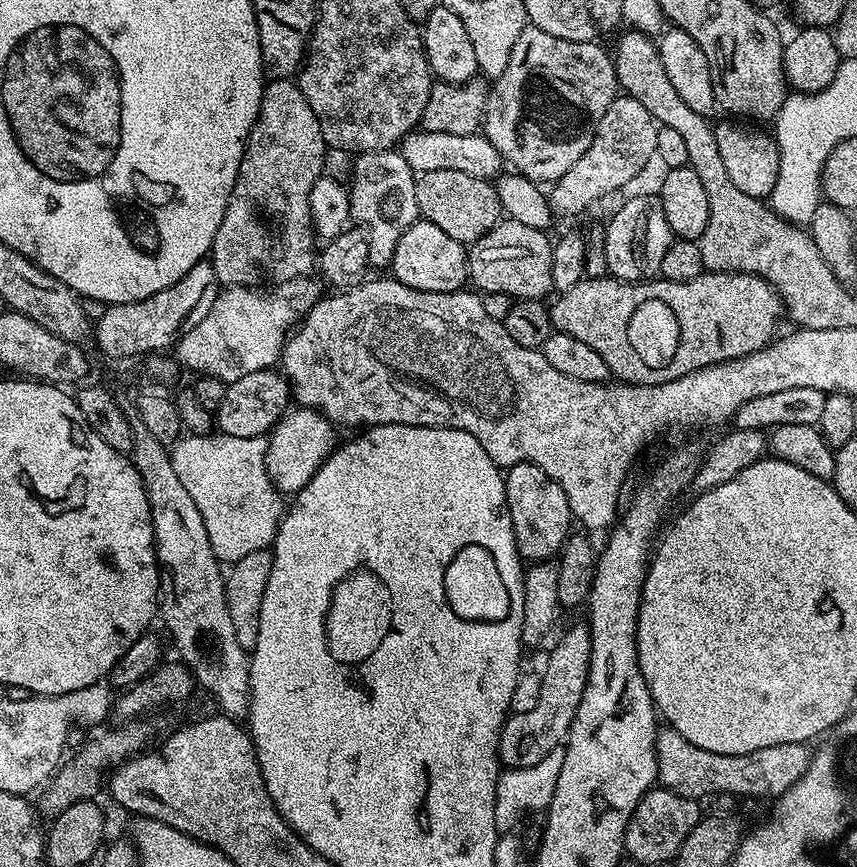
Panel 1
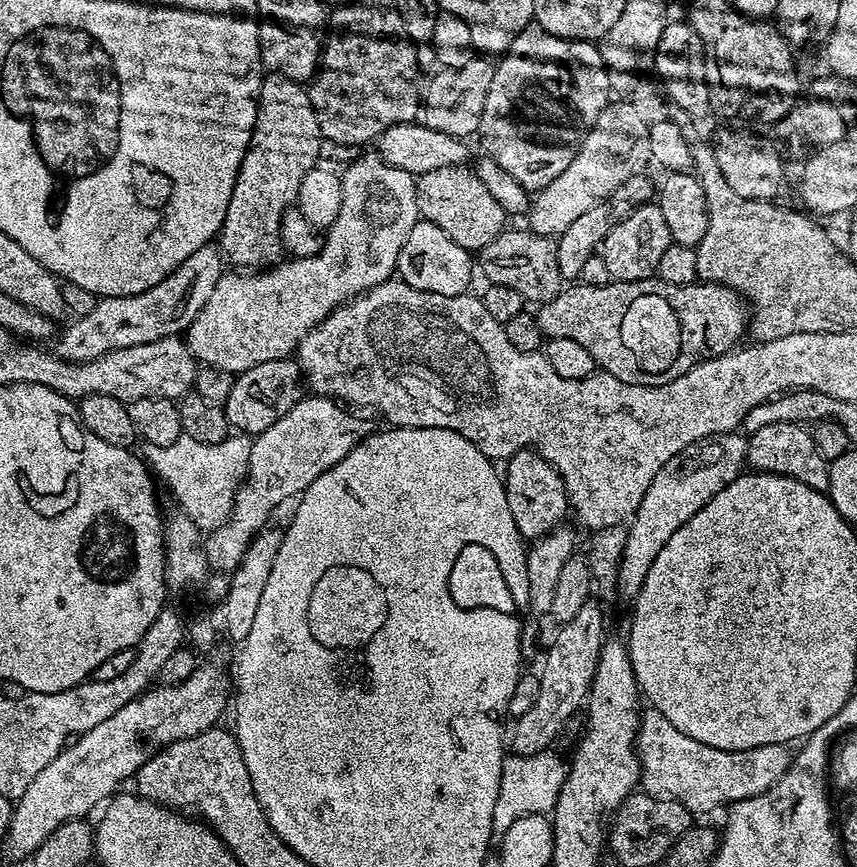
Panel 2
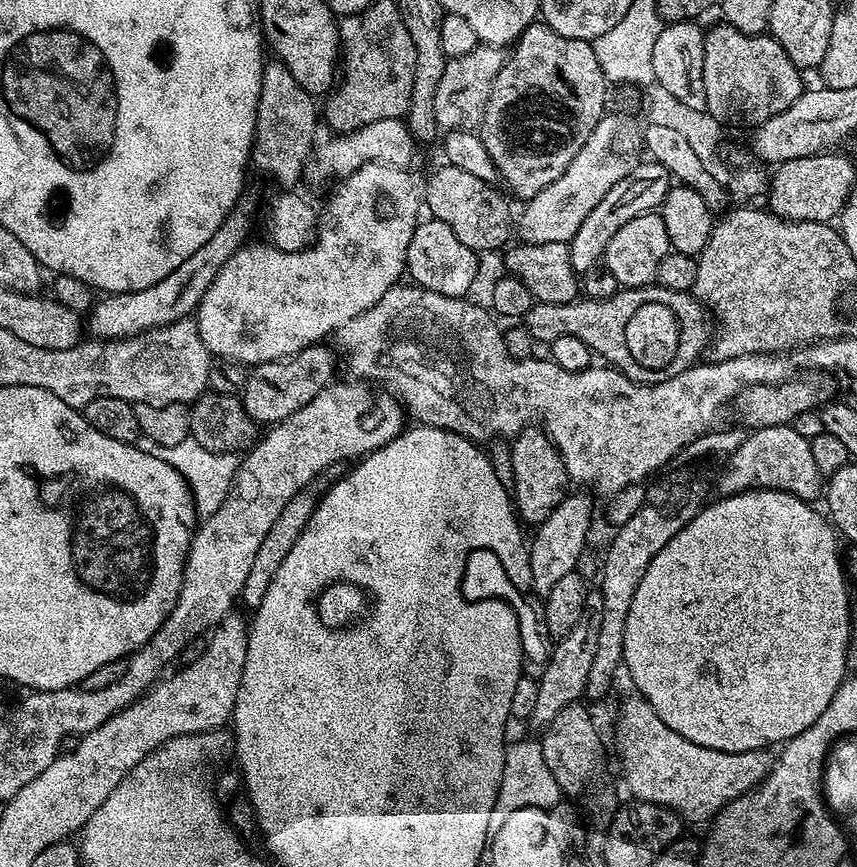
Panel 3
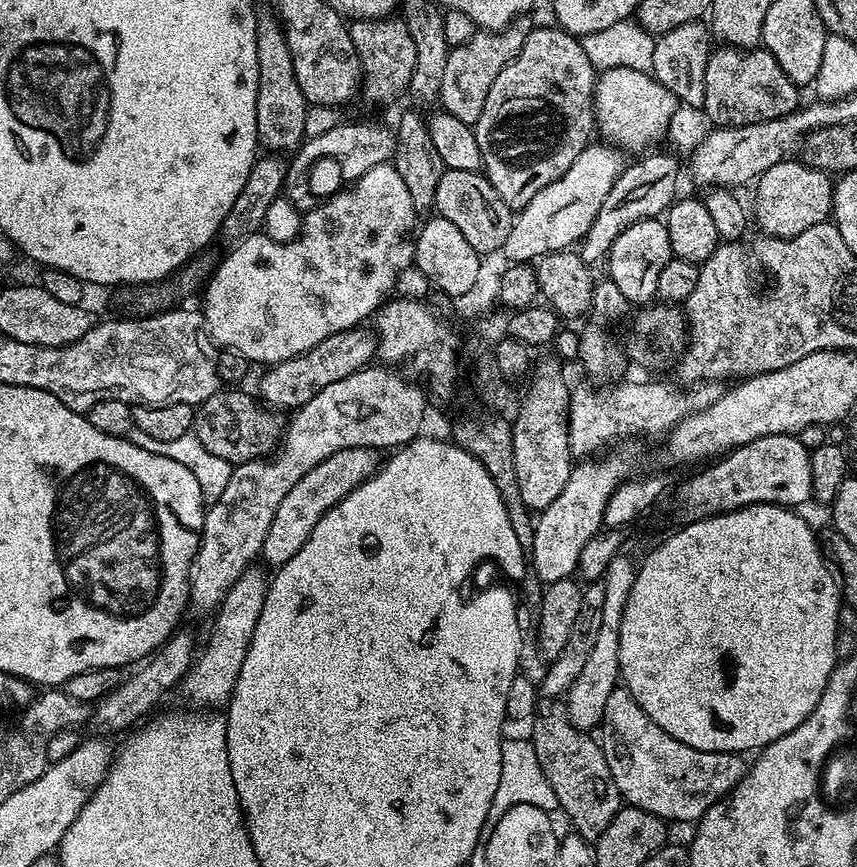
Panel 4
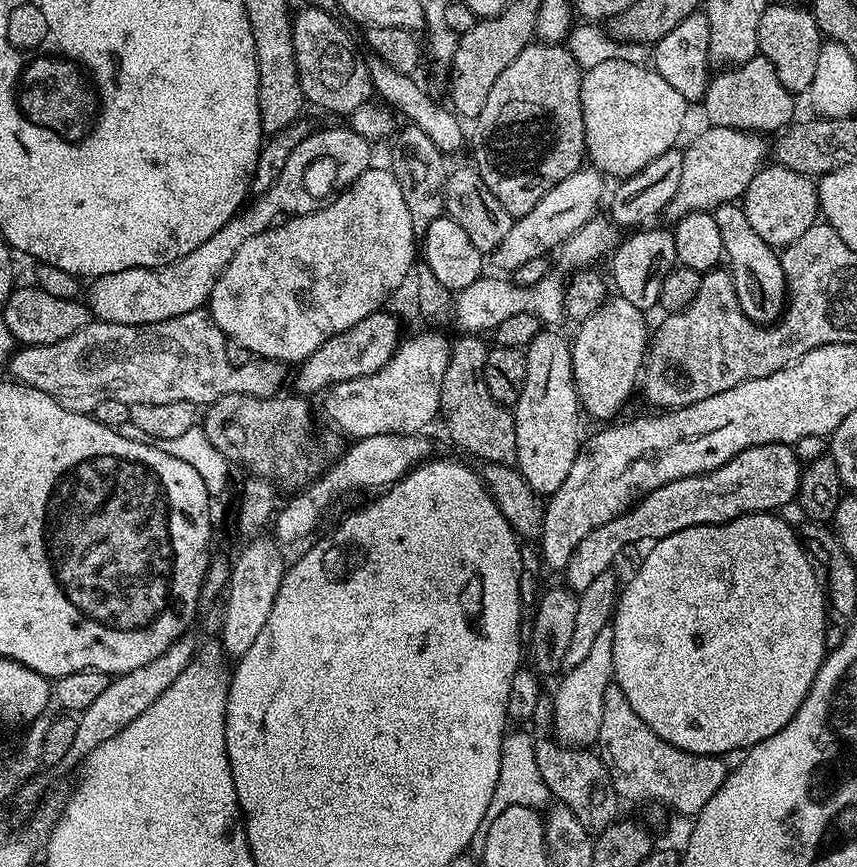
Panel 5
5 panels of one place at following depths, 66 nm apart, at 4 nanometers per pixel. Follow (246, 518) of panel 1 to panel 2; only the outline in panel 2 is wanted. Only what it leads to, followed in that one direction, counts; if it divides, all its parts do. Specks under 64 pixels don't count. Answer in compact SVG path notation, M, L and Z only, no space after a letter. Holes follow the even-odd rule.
M229 434L217 444L194 442L194 438L180 435L170 446L144 444L142 456L151 471L168 483L170 491L180 503L179 511L200 527L201 533L213 532L230 519L236 495L248 475L252 440L244 434Z

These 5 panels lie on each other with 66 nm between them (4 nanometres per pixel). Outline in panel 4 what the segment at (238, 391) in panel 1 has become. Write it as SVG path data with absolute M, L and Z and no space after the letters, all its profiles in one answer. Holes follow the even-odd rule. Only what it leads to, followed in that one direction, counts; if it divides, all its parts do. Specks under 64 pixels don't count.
M357 326L338 334L330 334L330 338L322 338L322 342L318 342L318 346L314 346L309 352L271 365L265 371L268 373L260 380L259 399L273 410L295 410L310 402L310 398L314 398L318 390L326 390L330 382L350 378L350 374L369 367L376 356L376 341L373 333L366 329L367 327Z

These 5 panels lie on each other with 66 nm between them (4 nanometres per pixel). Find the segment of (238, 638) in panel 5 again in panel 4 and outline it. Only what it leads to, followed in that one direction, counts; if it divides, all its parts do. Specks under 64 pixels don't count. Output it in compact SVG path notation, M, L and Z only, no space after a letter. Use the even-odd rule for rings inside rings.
M253 566L244 571L242 578L238 578L238 582L227 592L213 617L214 631L208 646L193 661L180 683L183 696L193 707L218 708L218 705L225 705L232 695L268 594L267 575L264 576L258 568Z

